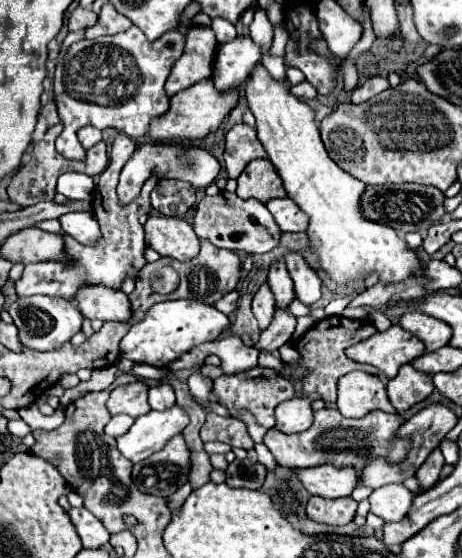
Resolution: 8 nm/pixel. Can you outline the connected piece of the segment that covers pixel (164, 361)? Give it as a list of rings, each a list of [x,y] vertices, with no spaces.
[[[165,300],[147,312],[147,316],[133,324],[131,330],[121,340],[121,356],[131,362],[145,362],[157,368],[165,368],[167,364],[175,362],[179,356],[189,352],[191,348],[213,342],[221,334],[221,328],[229,324],[229,318],[215,310],[213,306],[207,306],[203,302],[191,302],[191,300]]]

